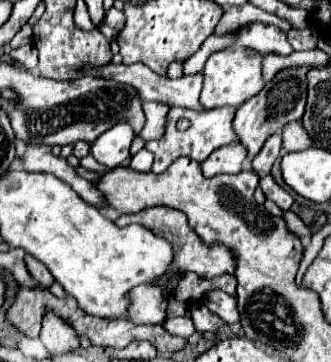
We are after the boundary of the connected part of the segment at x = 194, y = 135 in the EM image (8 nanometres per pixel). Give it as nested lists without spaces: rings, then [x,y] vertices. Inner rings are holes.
[[[172,107],[168,113],[168,123],[166,123],[166,133],[162,139],[156,141],[148,141],[146,149],[154,155],[154,165],[152,171],[154,173],[162,173],[164,169],[168,169],[168,165],[178,159],[178,157],[190,157],[196,159],[198,163],[206,161],[208,155],[212,151],[216,151],[222,145],[230,145],[230,143],[238,143],[238,135],[232,127],[236,115],[236,107],[218,107],[218,109],[210,109],[210,111],[192,111],[192,109],[182,109],[182,107]],[[178,119],[188,119],[192,125],[188,131],[178,131],[176,129],[176,121]]]

